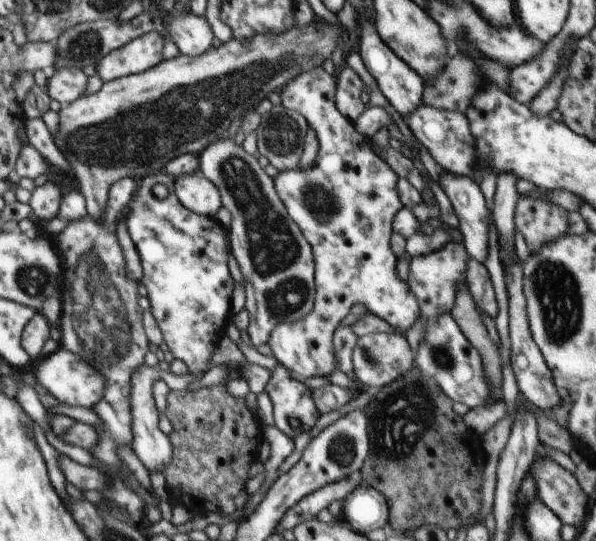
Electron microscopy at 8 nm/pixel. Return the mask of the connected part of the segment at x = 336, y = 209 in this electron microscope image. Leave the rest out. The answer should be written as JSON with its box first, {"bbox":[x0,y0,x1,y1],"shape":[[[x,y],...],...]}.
{"bbox":[268,67,420,381],"shape":[[[323,67],[311,69],[289,81],[280,90],[282,105],[290,111],[302,114],[310,127],[314,128],[319,141],[317,158],[308,169],[287,169],[273,178],[278,197],[283,201],[287,214],[301,229],[311,245],[314,256],[314,283],[316,300],[314,310],[296,323],[278,324],[271,333],[268,344],[274,356],[283,366],[296,374],[298,381],[311,376],[328,377],[339,370],[338,360],[332,343],[335,329],[349,314],[357,302],[365,304],[368,312],[391,323],[401,334],[407,332],[418,319],[420,310],[416,296],[397,272],[398,257],[390,247],[394,216],[404,207],[398,190],[398,176],[375,152],[370,137],[359,134],[356,125],[343,116],[336,101],[336,79]]]}

